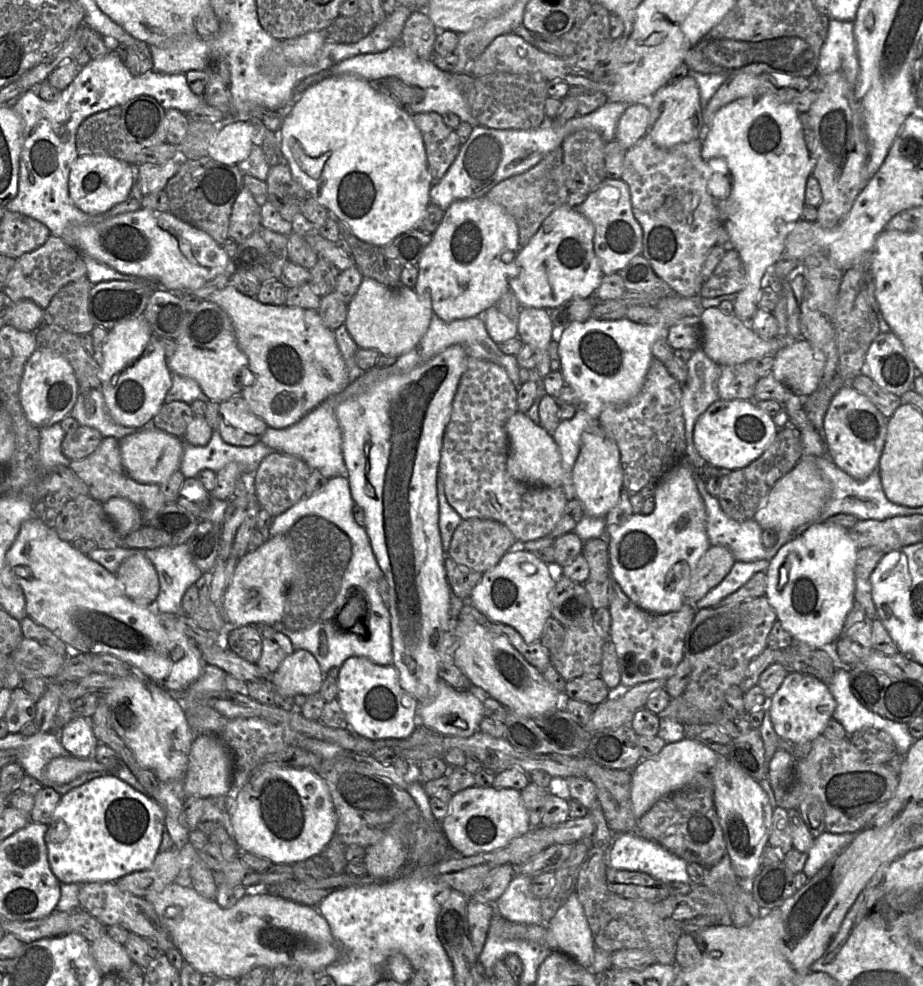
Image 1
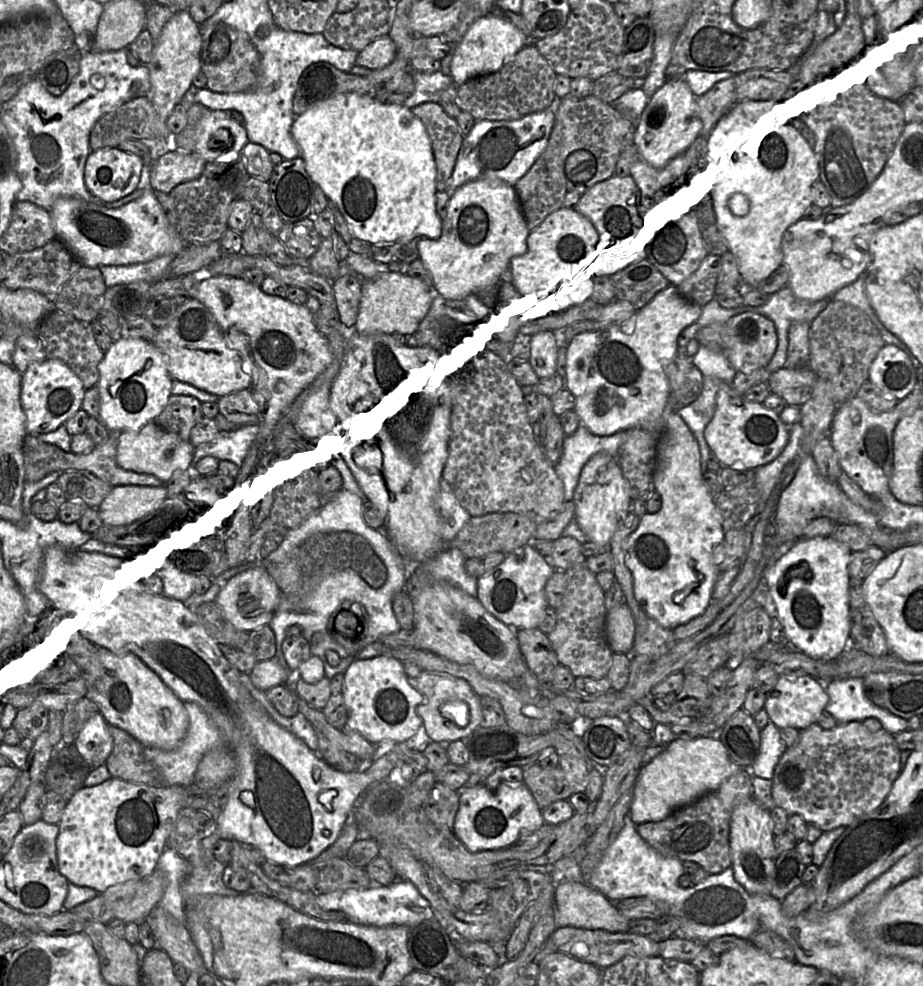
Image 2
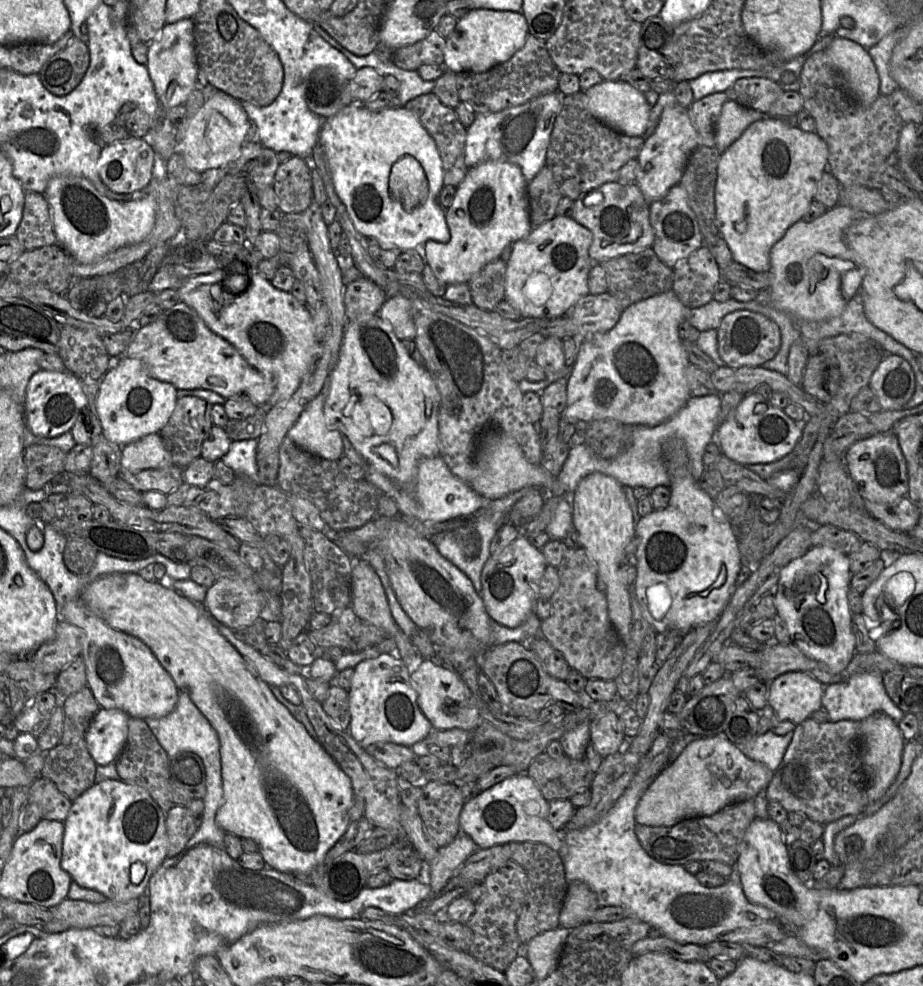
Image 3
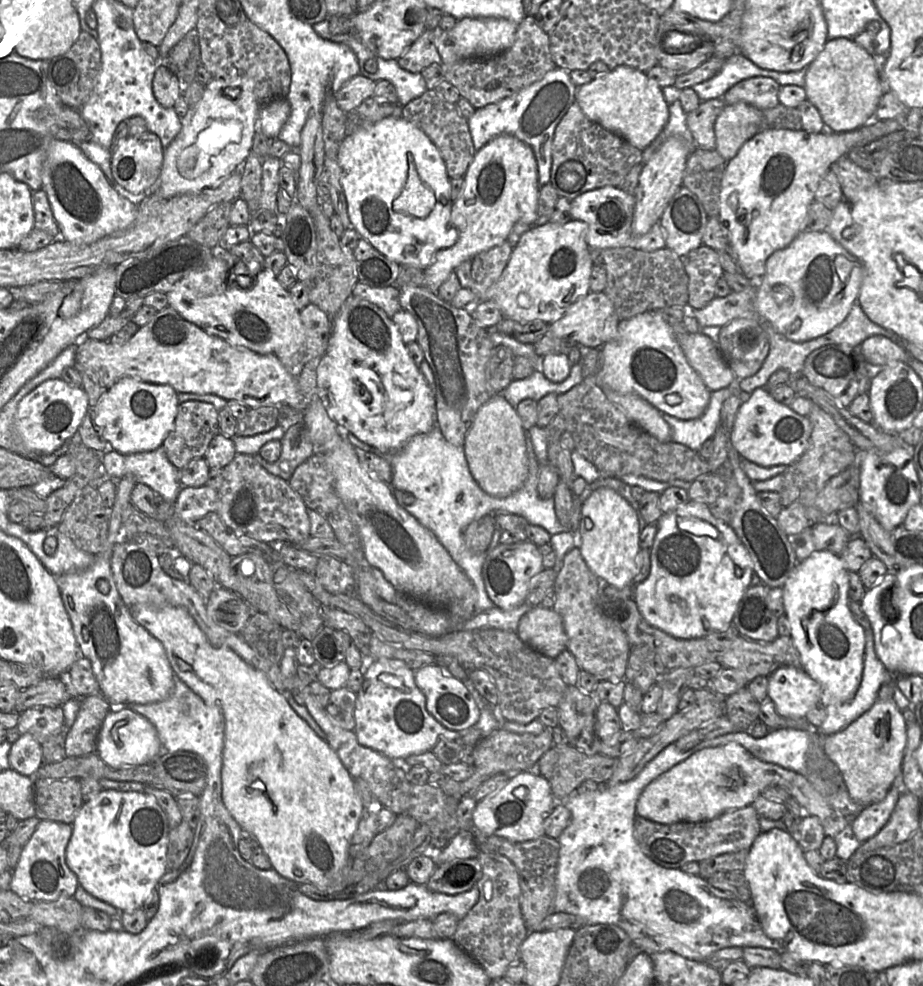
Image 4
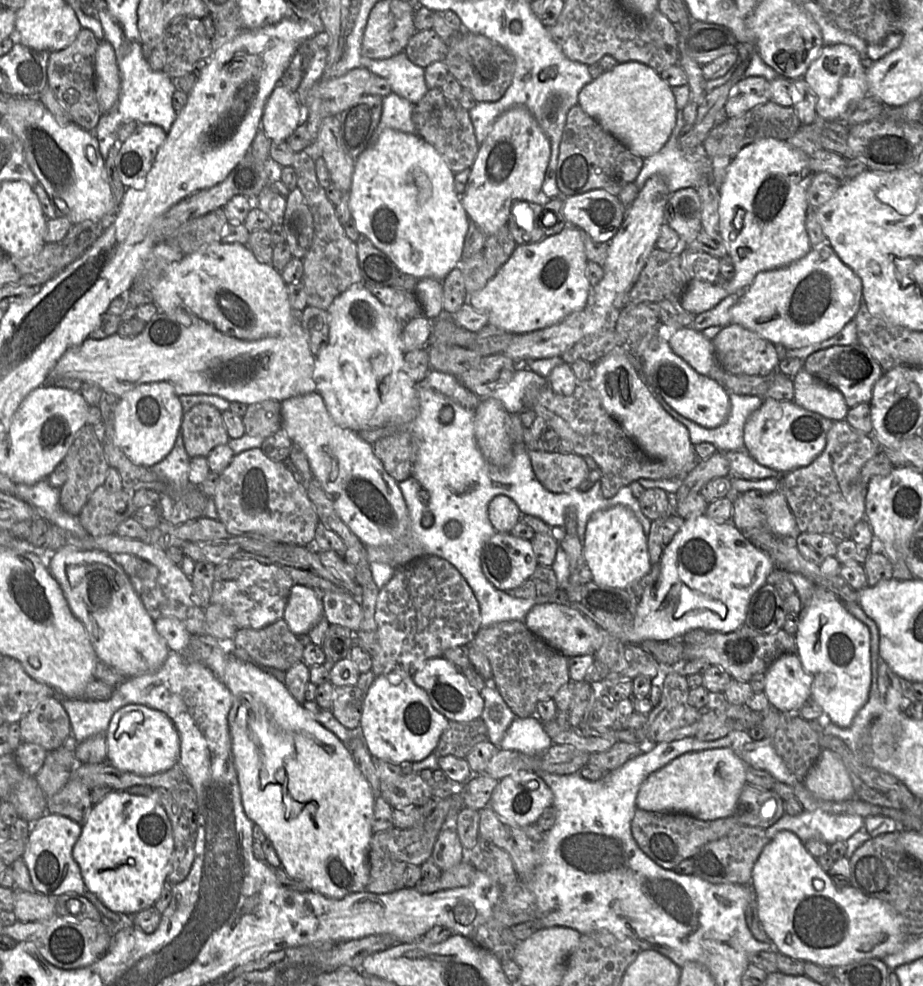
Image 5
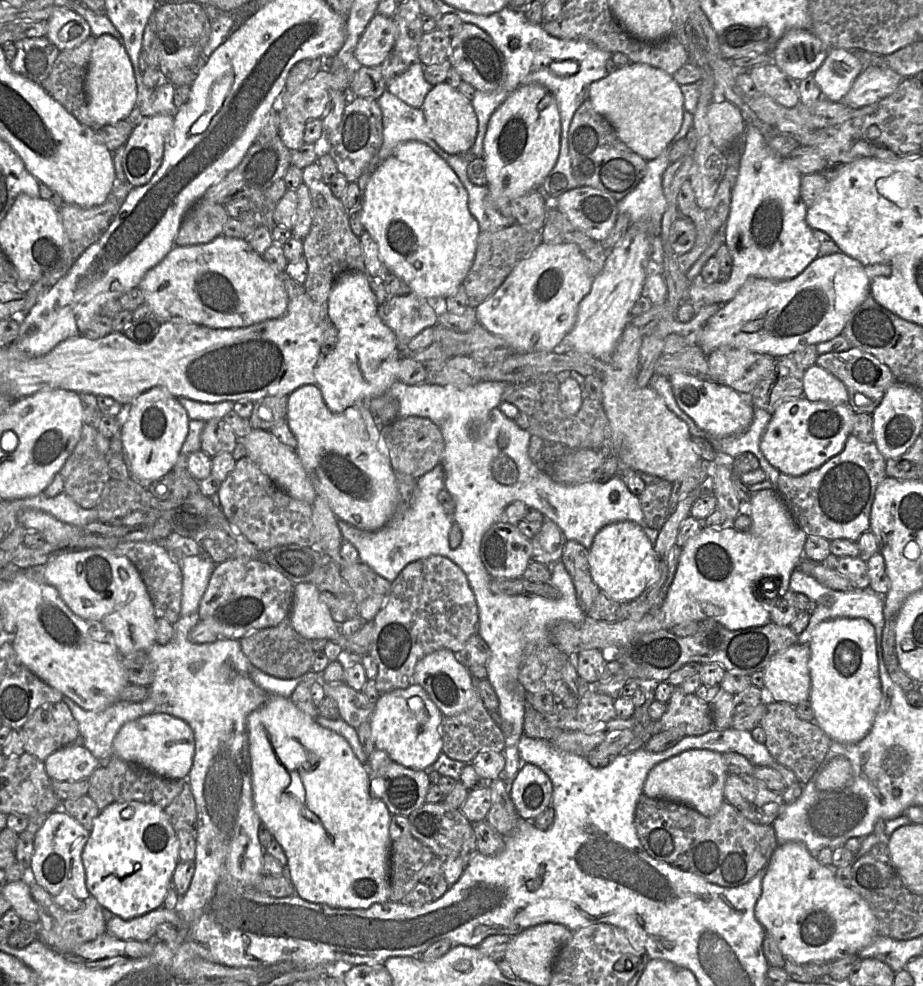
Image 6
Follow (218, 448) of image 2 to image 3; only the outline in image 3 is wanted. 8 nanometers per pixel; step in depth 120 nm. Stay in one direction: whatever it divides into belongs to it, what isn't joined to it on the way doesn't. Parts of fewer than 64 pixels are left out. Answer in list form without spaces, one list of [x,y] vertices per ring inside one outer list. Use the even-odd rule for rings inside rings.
[[[256,439],[232,441],[228,452],[220,461],[232,468],[236,476],[245,476],[256,481],[258,468],[256,453]]]

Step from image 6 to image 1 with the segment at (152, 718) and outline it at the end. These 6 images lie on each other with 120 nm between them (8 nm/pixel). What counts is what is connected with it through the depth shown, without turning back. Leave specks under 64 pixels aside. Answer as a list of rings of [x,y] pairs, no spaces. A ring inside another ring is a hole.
[[[74,717],[59,732],[62,746],[71,755],[79,758],[94,758],[99,743],[89,718]]]

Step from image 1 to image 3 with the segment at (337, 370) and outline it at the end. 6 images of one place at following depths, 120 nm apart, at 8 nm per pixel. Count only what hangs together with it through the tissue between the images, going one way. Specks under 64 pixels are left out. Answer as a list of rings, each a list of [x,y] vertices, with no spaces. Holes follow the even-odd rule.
[[[218,268],[183,281],[178,291],[181,302],[193,308],[215,334],[234,346],[255,369],[273,376],[274,392],[267,403],[268,411],[293,395],[315,362],[319,349],[306,305],[301,304],[291,292],[275,288],[257,271],[231,273],[225,268]],[[231,274],[244,274],[246,277],[247,287],[241,293],[234,294],[226,288],[226,278]]]

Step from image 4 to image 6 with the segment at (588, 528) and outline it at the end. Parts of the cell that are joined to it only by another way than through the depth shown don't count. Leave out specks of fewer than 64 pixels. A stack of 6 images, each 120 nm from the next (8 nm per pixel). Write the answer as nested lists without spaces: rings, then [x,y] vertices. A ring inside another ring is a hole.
[[[618,521],[601,528],[588,554],[589,571],[594,583],[609,598],[618,602],[636,599],[656,574],[656,553],[643,529],[632,521]]]

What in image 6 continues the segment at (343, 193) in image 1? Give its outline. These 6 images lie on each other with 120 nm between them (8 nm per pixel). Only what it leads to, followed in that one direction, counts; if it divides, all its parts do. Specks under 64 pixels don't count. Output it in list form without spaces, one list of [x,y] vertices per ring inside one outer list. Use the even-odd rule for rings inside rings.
[[[407,141],[394,150],[371,173],[363,191],[361,222],[377,243],[381,258],[390,272],[402,278],[411,291],[424,299],[448,297],[469,272],[481,232],[469,211],[468,192],[450,165],[430,146]]]

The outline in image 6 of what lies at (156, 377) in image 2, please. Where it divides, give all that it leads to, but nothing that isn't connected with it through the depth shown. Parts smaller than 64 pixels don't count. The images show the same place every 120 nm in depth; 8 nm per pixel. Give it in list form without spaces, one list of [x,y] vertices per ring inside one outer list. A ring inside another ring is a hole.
[[[153,387],[124,406],[120,436],[130,476],[143,487],[171,472],[189,432],[189,416],[178,399],[163,387]]]

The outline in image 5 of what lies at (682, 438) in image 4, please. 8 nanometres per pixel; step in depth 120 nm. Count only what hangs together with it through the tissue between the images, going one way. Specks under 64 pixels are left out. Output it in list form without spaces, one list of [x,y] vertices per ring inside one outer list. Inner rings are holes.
[[[654,392],[654,397],[673,418],[687,427],[690,441],[694,446],[702,442],[709,442],[716,447],[717,451],[721,452],[746,452],[745,424],[763,403],[763,398],[760,396],[730,393],[730,412],[726,421],[719,427],[705,428],[675,411],[660,394]]]

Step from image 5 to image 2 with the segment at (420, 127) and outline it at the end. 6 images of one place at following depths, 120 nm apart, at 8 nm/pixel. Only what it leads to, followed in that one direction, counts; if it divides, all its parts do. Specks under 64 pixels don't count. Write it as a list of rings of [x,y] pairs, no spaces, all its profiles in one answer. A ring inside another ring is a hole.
[[[434,102],[415,106],[411,112],[422,121],[431,140],[437,169],[436,189],[438,192],[448,190],[464,140],[457,120]]]

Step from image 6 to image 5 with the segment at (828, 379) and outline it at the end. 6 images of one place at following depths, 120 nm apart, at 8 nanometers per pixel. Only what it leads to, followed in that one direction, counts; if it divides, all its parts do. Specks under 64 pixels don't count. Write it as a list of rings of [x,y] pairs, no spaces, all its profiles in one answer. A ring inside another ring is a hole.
[[[804,369],[794,376],[793,383],[794,403],[832,421],[845,420],[849,407],[840,391],[821,382]]]

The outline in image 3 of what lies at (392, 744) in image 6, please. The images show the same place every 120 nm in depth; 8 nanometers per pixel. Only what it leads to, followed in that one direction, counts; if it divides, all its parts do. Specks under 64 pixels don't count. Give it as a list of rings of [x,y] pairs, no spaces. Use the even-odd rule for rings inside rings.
[[[383,653],[357,664],[348,698],[350,723],[347,732],[363,747],[377,742],[411,747],[434,730],[418,706],[418,692],[405,662],[396,655]]]

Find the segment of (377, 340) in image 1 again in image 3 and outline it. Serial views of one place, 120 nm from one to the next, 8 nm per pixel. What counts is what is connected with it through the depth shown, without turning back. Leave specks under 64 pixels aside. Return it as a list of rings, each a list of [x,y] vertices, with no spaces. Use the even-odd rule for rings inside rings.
[[[401,295],[388,298],[377,315],[389,322],[399,340],[414,340],[416,327],[410,301]]]

